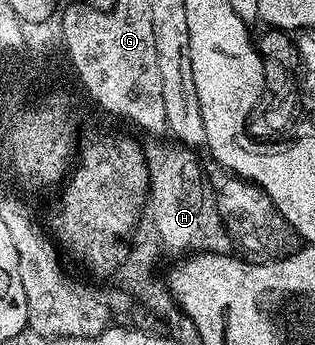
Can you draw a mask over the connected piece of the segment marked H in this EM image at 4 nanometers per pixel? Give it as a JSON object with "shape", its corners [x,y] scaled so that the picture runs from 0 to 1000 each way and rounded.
{"shape":[[[495,403],[495,409],[479,423],[476,417],[467,423],[467,455],[473,461],[473,554],[470,554],[470,574],[451,594],[451,614],[435,638],[432,661],[422,667],[419,684],[419,716],[416,725],[406,730],[400,745],[400,757],[381,777],[375,794],[375,817],[381,814],[381,826],[390,843],[425,861],[435,872],[435,881],[444,881],[454,893],[470,896],[479,901],[483,910],[495,901],[495,858],[514,846],[514,814],[495,803],[495,762],[508,751],[508,707],[514,710],[517,722],[527,728],[546,728],[552,733],[571,733],[559,739],[578,739],[587,733],[603,733],[613,728],[632,730],[670,730],[686,736],[733,736],[740,730],[743,713],[737,707],[737,687],[714,664],[714,652],[702,641],[702,626],[692,617],[686,574],[679,562],[676,539],[660,539],[660,513],[648,504],[648,490],[635,481],[635,467],[622,458],[625,435],[619,429],[600,426],[594,420],[575,420],[562,414],[556,406],[530,403],[533,409],[508,409],[521,403]]]}

